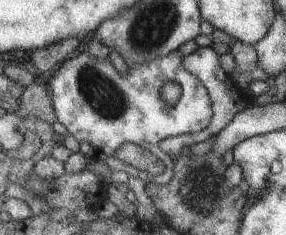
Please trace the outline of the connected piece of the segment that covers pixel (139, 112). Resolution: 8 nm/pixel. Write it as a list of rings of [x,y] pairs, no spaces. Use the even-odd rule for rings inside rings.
[[[175,50],[171,53],[168,53],[167,55],[164,55],[163,57],[152,57],[148,60],[142,61],[141,63],[132,63],[131,67],[129,67],[128,73],[126,75],[119,75],[118,72],[114,69],[112,64],[110,63],[109,59],[96,59],[96,57],[92,57],[92,55],[89,52],[80,53],[77,57],[69,57],[65,61],[62,61],[53,71],[52,77],[48,79],[48,87],[50,87],[50,95],[51,96],[51,105],[54,109],[54,114],[56,115],[56,120],[58,123],[62,124],[64,126],[64,129],[66,129],[67,133],[71,135],[76,142],[86,142],[92,150],[94,151],[92,158],[100,161],[103,161],[108,168],[110,168],[111,172],[116,171],[123,171],[126,174],[129,175],[129,177],[140,179],[145,185],[148,183],[154,183],[154,184],[161,184],[165,185],[170,183],[172,177],[173,177],[173,164],[172,164],[172,156],[168,155],[168,153],[163,153],[160,150],[160,147],[158,147],[158,143],[162,139],[166,139],[166,137],[174,137],[182,134],[188,134],[193,132],[202,131],[209,123],[210,119],[212,117],[212,109],[211,109],[211,102],[208,96],[208,93],[206,92],[206,89],[204,88],[204,85],[198,81],[198,79],[192,75],[192,73],[188,73],[184,67],[182,67],[182,59],[183,55]],[[165,80],[174,80],[178,81],[180,88],[183,90],[182,93],[180,93],[180,101],[176,101],[174,105],[168,105],[162,97],[160,97],[160,87],[162,87],[162,83],[164,83]],[[122,143],[134,143],[135,145],[138,145],[141,149],[144,149],[145,151],[148,151],[149,153],[152,153],[156,159],[158,159],[163,165],[164,165],[164,172],[160,175],[149,175],[146,172],[138,171],[134,168],[132,168],[130,165],[126,165],[122,163],[121,161],[118,161],[116,157],[114,157],[114,151],[122,145]]]

